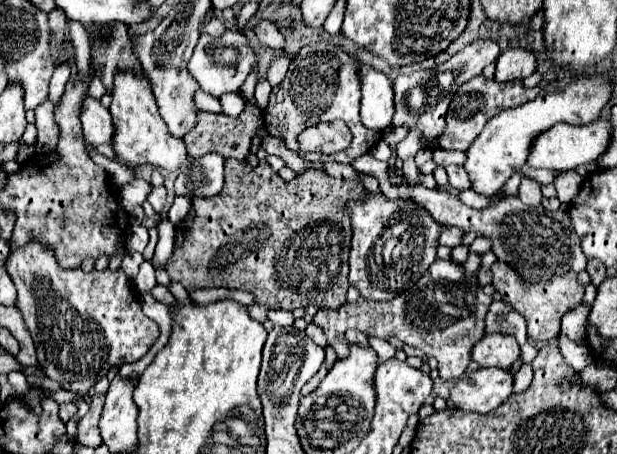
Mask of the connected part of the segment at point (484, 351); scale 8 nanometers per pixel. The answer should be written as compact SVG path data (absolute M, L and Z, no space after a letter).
M484 335L472 349L472 359L480 367L510 369L520 357L520 347L512 335Z

